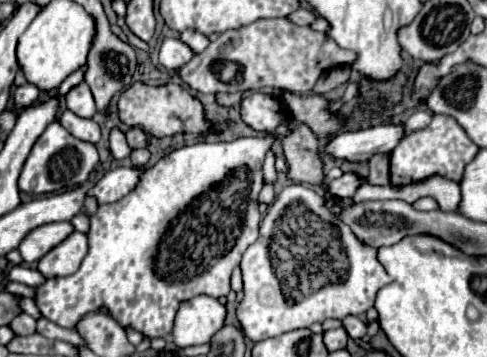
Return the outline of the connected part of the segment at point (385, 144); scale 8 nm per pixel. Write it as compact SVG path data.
M376 126L368 130L356 132L342 132L328 140L326 154L332 160L348 160L348 162L364 162L370 160L374 154L384 154L396 148L402 140L404 126Z

